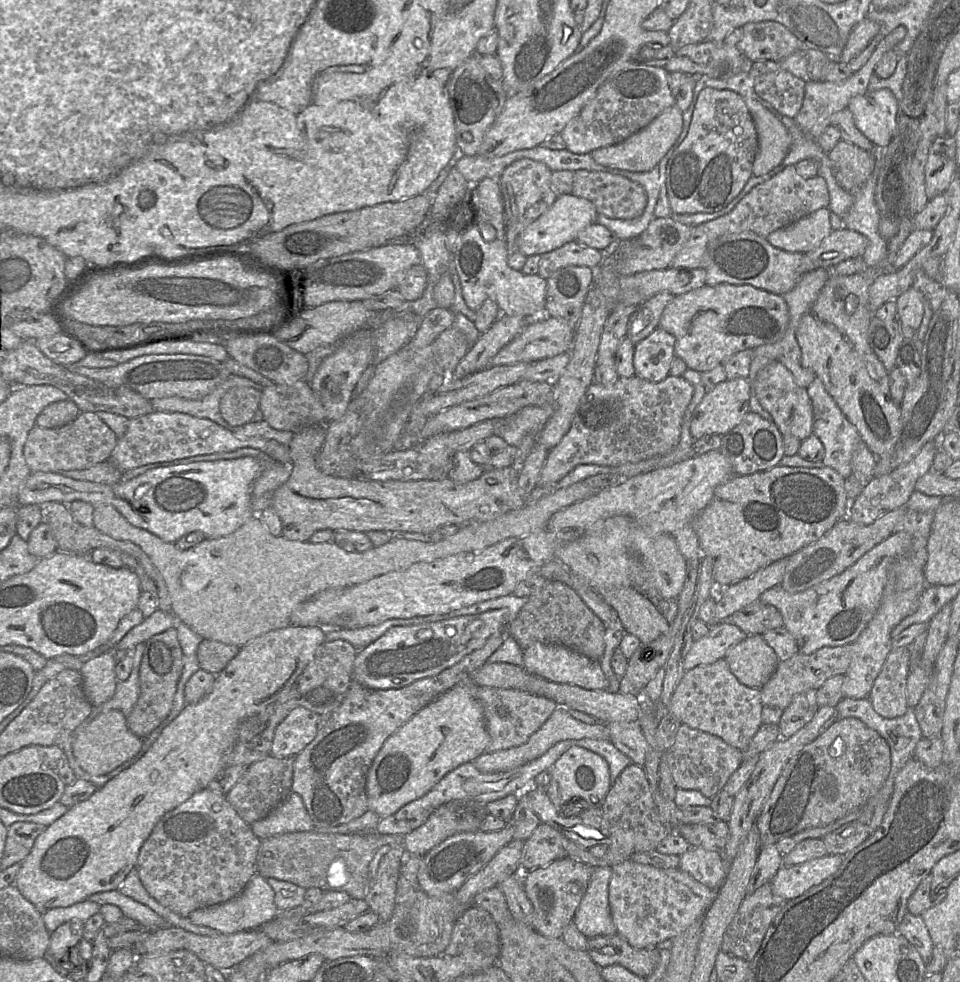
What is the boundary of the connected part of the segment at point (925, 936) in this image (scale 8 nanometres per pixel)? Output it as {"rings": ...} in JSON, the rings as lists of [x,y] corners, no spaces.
{"rings":[[[907,912],[897,927],[897,934],[914,946],[925,965],[930,961],[934,945],[921,916]]]}

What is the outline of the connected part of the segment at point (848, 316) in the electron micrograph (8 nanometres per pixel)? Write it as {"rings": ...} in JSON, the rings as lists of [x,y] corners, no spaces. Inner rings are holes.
{"rings":[[[913,217],[903,219],[896,235],[894,235],[889,241],[887,241],[887,255],[884,260],[884,263],[879,267],[865,268],[862,272],[855,273],[852,275],[831,274],[831,276],[828,278],[822,289],[820,290],[816,301],[813,303],[810,309],[801,317],[795,332],[796,340],[801,350],[801,362],[800,362],[801,365],[804,368],[811,370],[815,374],[815,376],[818,377],[823,382],[826,391],[831,395],[831,397],[837,403],[837,405],[839,406],[843,414],[847,417],[847,419],[856,427],[861,439],[875,456],[883,455],[894,448],[895,444],[897,443],[901,435],[902,421],[901,421],[901,407],[900,405],[896,404],[893,401],[890,394],[888,372],[885,369],[883,363],[874,353],[868,342],[868,327],[871,317],[874,315],[874,313],[869,308],[869,286],[878,274],[882,274],[882,271],[892,271],[893,269],[892,265],[899,249],[901,248],[904,241],[907,239],[907,237],[910,235],[910,233],[913,230],[914,230]]]}

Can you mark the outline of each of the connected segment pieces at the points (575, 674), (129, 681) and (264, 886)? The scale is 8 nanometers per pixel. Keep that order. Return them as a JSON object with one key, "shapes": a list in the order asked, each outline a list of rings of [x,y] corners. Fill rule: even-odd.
{"shapes":[[[[533,643],[524,650],[522,667],[529,674],[559,684],[576,685],[587,690],[609,688],[609,682],[600,667],[599,661],[591,660],[583,654],[561,645]]],[[[145,642],[137,644],[131,651],[132,668],[125,681],[117,681],[112,698],[98,706],[92,706],[89,716],[75,728],[75,734],[81,733],[98,715],[110,710],[119,710],[125,717],[135,706],[140,694],[139,667],[145,648]]],[[[256,873],[243,891],[233,899],[215,906],[197,909],[187,917],[195,925],[206,926],[222,934],[232,934],[257,929],[275,918],[277,914],[278,909],[274,901],[274,890],[263,876]]]]}

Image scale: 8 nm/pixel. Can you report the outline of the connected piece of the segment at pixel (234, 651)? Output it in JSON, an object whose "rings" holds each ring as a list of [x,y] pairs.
{"rings":[[[203,640],[197,649],[200,669],[214,675],[220,673],[238,654],[240,647],[214,640]]]}

